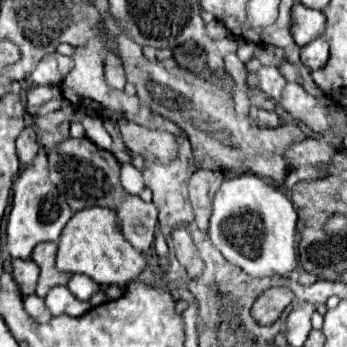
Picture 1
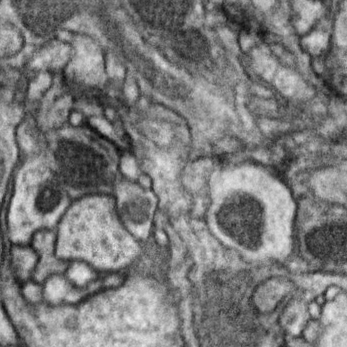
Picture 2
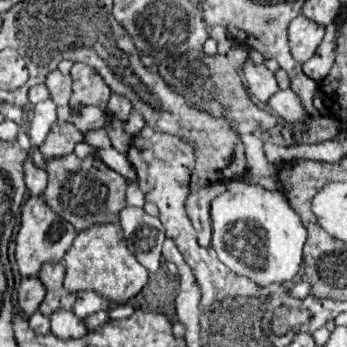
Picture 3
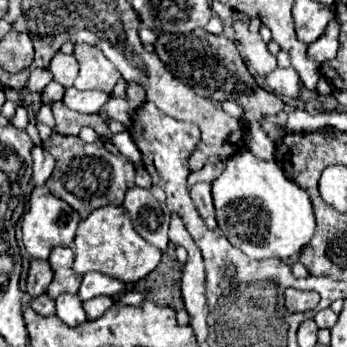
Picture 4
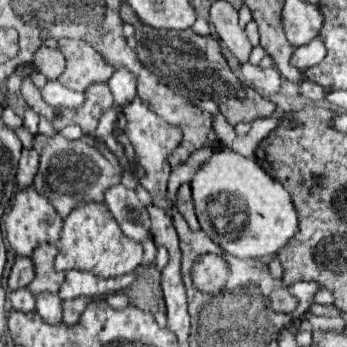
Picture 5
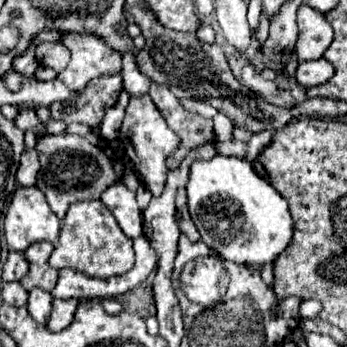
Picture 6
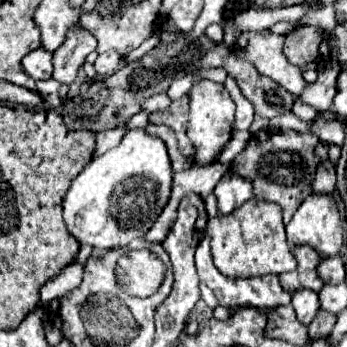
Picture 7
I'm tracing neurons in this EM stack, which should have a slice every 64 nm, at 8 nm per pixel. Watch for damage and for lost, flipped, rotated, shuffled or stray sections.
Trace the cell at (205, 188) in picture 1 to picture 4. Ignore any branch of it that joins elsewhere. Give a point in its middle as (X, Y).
(201, 194)

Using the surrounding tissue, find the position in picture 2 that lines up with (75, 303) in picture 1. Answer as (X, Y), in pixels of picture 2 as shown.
(74, 290)

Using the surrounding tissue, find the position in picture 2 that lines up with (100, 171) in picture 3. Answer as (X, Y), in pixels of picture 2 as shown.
(93, 140)

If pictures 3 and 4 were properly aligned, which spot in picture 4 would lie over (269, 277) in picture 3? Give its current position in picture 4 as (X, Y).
(277, 259)

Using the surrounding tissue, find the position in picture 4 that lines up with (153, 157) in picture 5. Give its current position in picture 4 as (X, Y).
(167, 157)

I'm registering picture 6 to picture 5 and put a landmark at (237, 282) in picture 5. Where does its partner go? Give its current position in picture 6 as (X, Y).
(232, 291)

